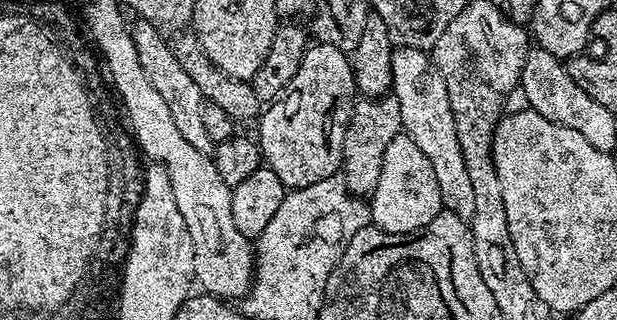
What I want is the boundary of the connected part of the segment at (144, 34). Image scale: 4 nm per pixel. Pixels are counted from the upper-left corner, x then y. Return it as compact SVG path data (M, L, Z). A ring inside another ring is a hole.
M140 18L134 19L131 31L135 42L135 54L139 54L139 66L143 66L143 74L147 74L151 86L155 86L155 91L162 96L179 134L183 134L183 138L187 138L187 142L191 142L191 146L195 146L195 150L212 153L215 145L203 123L203 106L207 103L205 95L201 93L199 86L195 86L195 82L187 74L187 70L183 70L183 66L179 66L175 54L171 54L167 42L163 42L162 36L155 31L155 26L151 26L151 22Z

